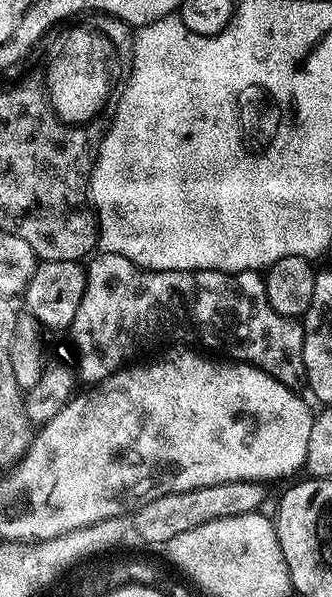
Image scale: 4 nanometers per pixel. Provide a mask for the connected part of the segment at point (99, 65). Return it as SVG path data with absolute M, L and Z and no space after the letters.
M75 27L66 33L61 47L43 75L49 105L64 124L86 124L85 121L93 118L104 107L111 89L111 59L114 55L113 44L98 28Z

